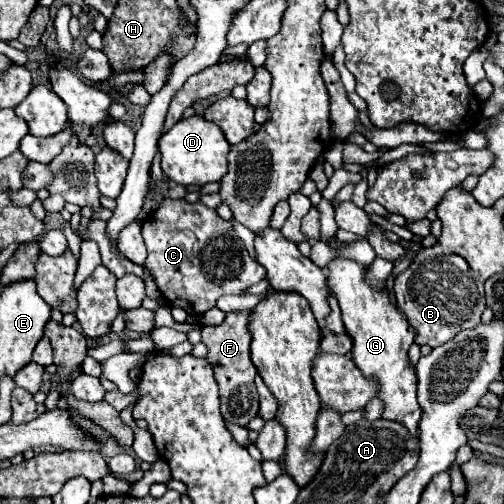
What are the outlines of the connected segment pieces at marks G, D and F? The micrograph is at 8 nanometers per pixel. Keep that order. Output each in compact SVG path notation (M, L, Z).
M336 258L328 264L328 288L336 294L346 332L352 338L352 360L364 378L376 378L376 398L384 402L382 420L400 422L410 436L418 436L420 406L416 402L416 370L408 358L408 350L414 344L416 332L404 320L402 312L390 304L388 294L370 288L364 282L366 266Z
M202 116L182 118L178 120L166 134L162 134L158 142L160 152L160 164L162 172L168 180L180 184L180 186L202 186L208 182L218 182L226 174L226 154L230 144L226 142L224 134L216 124L204 120Z
M232 312L232 314L226 314L222 324L202 328L202 342L208 346L206 358L214 366L214 378L220 390L222 418L242 428L246 428L248 422L258 414L258 392L254 386L254 378L258 370L250 360L250 334L246 328L248 314L250 312Z

